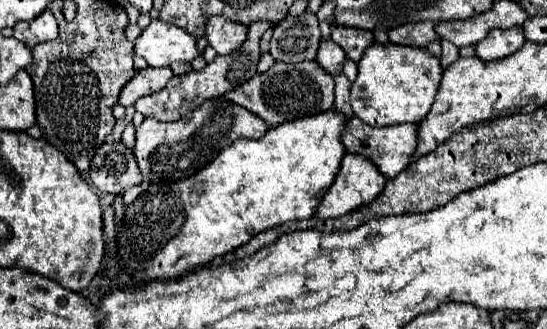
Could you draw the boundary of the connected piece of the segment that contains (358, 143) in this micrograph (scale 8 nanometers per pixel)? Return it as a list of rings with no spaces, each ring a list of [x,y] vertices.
[[[353,116],[351,120],[347,120],[345,130],[341,132],[341,142],[349,154],[367,156],[367,160],[373,162],[383,176],[395,178],[401,170],[407,168],[411,152],[415,152],[417,124],[395,124],[395,126],[385,126],[385,128],[371,128]]]

